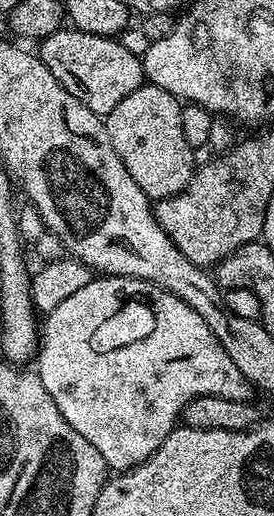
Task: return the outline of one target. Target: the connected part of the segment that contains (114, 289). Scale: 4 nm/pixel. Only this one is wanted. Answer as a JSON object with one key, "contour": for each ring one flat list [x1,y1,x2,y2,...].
{"contour":[[130,276,95,278,91,282,87,282,87,286,83,286,83,290,75,290,75,294,71,294,71,298,59,302,59,306,55,306,55,310,48,312,39,328,39,347,35,357,35,371,43,382,47,394,51,394,55,406,59,406,63,418,67,418,67,422,71,422,71,426,75,426,75,430,79,430,79,434,83,434,83,438,87,438,87,442,91,442,91,446,95,446,95,450,99,450,99,454,103,454,106,465,113,470,134,468,137,464,143,463,148,456,155,454,155,450,159,450,159,446,163,446,167,434,171,434,173,429,178,427,179,417,184,413,185,405,191,403,195,398,222,396,232,400,248,400,251,396,250,385,241,375,239,366,235,366,235,362,231,362,231,354,227,354,227,350,223,350,219,338,215,338,215,334,211,334,211,326,207,326,207,322,203,322,203,318,199,318,199,314,195,314,195,310,187,302,180,300,167,289,160,288,158,284,152,284,146,280,136,280]]}

